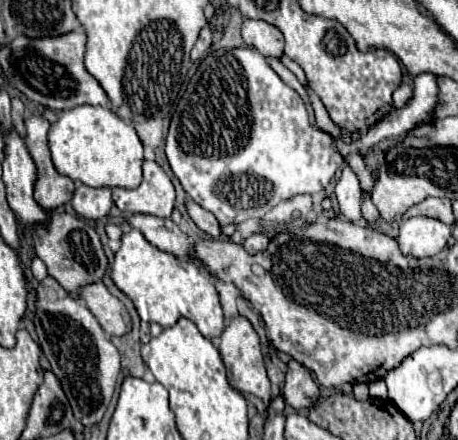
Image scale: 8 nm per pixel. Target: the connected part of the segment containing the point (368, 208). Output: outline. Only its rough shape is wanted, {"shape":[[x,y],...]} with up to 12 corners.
{"shape":[[362,194],[362,216],[368,224],[380,220],[370,195]]}

